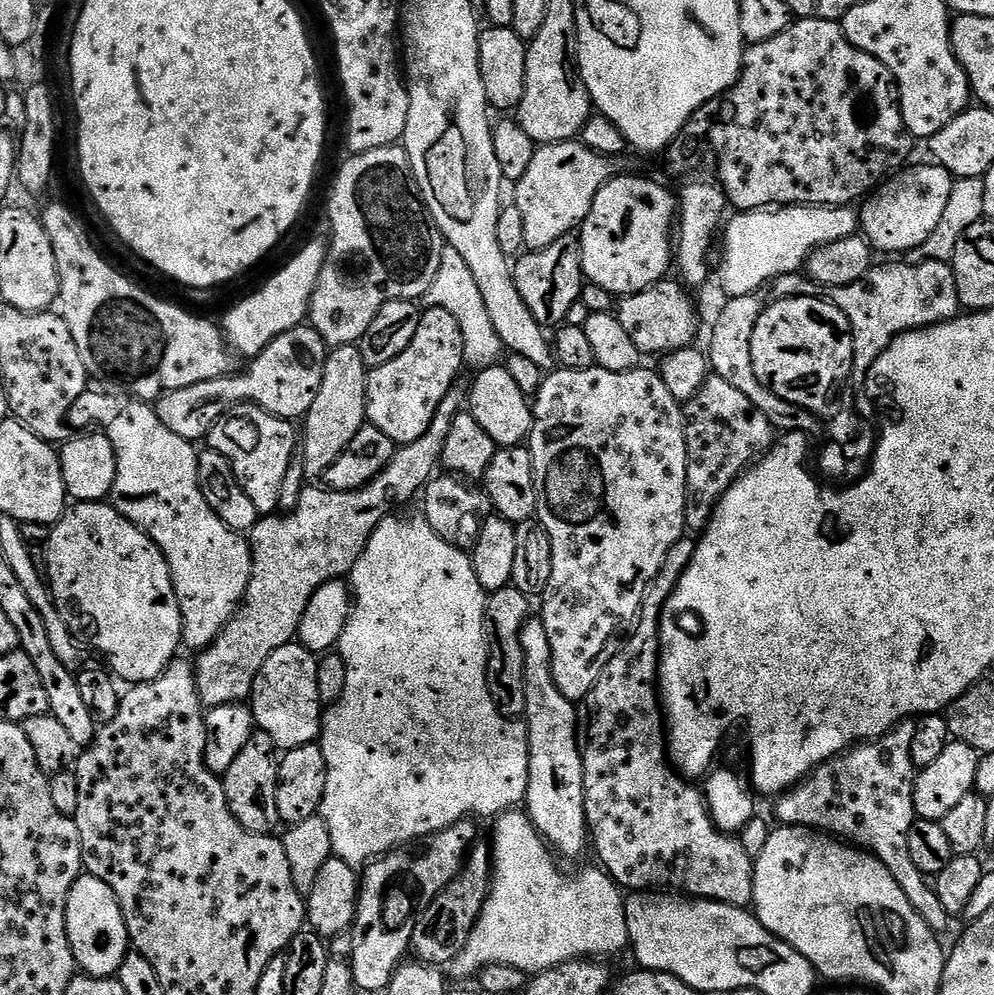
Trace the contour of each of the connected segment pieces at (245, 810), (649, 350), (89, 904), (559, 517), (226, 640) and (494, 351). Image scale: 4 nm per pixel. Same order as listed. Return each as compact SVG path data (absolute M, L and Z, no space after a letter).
M259 730L253 731L250 742L242 746L238 758L230 770L222 777L226 790L226 802L238 818L240 825L247 832L253 832L255 836L268 836L275 828L281 827L280 815L278 814L278 770L280 762L276 743L270 738L270 734Z
M673 278L660 280L652 287L632 296L623 297L616 308L619 322L626 334L633 339L641 355L657 356L691 347L698 334L698 314L691 298L684 292L683 285Z
M81 874L76 879L70 890L70 898L66 902L66 930L70 938L72 953L76 959L76 967L81 973L109 978L115 977L119 973L122 962L130 951L130 941L124 915L118 906L118 898L114 894L114 890L110 890L110 886L106 886L106 882L102 882L102 878Z
M595 366L586 370L570 370L560 368L545 375L532 404L532 432L528 436L526 446L534 462L534 486L536 487L536 515L546 530L552 547L552 569L550 582L546 586L538 615L546 626L546 635L550 637L550 662L554 670L554 682L558 690L566 694L573 702L583 702L594 690L594 682L606 670L606 662L614 658L622 641L631 633L636 617L640 614L640 603L650 586L650 582L662 570L662 562L666 562L666 554L670 554L670 546L686 536L686 498L688 483L686 482L686 438L684 437L684 409L681 401L666 390L666 382L659 371L652 372L647 366L641 366L629 372L615 372Z
M457 382L446 390L446 398L438 402L438 410L434 410L434 418L426 434L418 438L418 442L401 444L392 456L391 462L381 470L370 483L363 488L355 488L349 492L333 492L323 486L306 486L302 490L302 498L298 498L298 506L283 514L268 514L256 521L250 533L252 549L252 573L250 586L244 595L244 603L226 622L226 626L214 638L214 642L199 653L194 660L196 669L196 685L200 695L200 703L205 709L238 704L247 701L252 694L252 687L270 654L282 646L293 643L297 639L302 622L302 614L306 614L306 606L310 598L314 598L314 590L331 580L347 577L352 571L354 562L366 550L366 542L370 534L374 534L377 526L389 515L392 500L412 500L421 495L424 485L437 475L442 464L442 450L446 446L446 438L450 434L450 426L454 418L467 405L469 385Z
M445 247L442 263L438 265L438 278L434 278L434 282L430 282L430 290L422 297L422 304L424 308L441 308L447 310L449 314L454 314L454 319L458 321L458 326L462 330L465 365L476 364L477 369L482 369L493 367L499 361L496 359L499 358L500 352L502 353L502 345L494 330L494 322L490 322L486 302L482 302L482 290L478 290L478 282L474 282L474 274L470 274L470 266L466 266L466 258L462 258L462 254L458 254L458 250Z

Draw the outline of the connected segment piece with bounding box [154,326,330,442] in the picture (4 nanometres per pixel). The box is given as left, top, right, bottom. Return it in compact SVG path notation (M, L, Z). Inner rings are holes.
M301 326L294 330L286 330L260 356L251 361L244 376L229 374L219 376L217 380L198 382L194 386L186 386L182 390L165 392L154 407L158 418L174 430L182 438L193 442L203 441L208 431L234 406L239 404L259 404L270 414L280 420L299 421L307 416L310 406L314 406L314 398L318 394L318 386L322 386L324 363L330 351L329 345L311 326Z

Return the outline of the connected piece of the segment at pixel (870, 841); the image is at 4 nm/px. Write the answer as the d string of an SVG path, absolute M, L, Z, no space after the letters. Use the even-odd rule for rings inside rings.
M915 719L903 720L877 740L865 740L818 765L795 788L775 797L774 804L781 825L831 834L878 857L882 866L894 874L894 882L902 886L902 894L906 894L922 922L926 922L932 932L944 934L950 923L949 914L942 902L938 902L929 877L914 866L914 857L906 842L906 834L910 834L910 826L918 818L914 810L918 770L914 762L910 762L910 741L914 738L915 725Z

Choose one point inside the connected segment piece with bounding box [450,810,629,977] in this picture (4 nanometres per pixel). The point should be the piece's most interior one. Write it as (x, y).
(536, 916)

